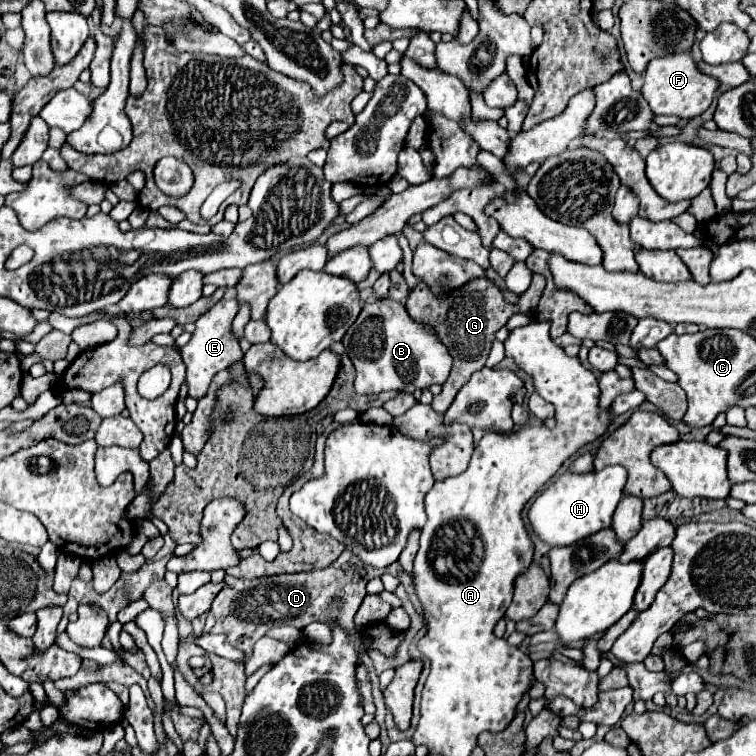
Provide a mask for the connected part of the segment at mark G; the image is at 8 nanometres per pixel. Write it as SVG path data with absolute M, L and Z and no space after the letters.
M533 275L531 287L525 291L525 295L519 295L519 303L517 305L511 305L511 303L507 303L503 299L501 291L491 283L491 279L469 281L467 287L449 293L447 299L433 297L433 293L429 293L427 285L423 285L421 281L417 283L417 287L409 293L405 309L407 309L407 313L411 315L413 321L433 327L437 337L439 337L439 341L449 349L449 355L453 357L451 375L443 383L443 391L437 397L433 397L433 403L431 403L431 407L437 413L445 413L449 409L449 405L453 403L457 391L461 389L463 381L469 379L471 373L475 373L475 371L485 367L485 359L487 359L487 355L491 351L491 343L495 341L495 333L501 327L505 327L509 317L513 313L525 313L529 317L533 317L543 289L545 289L545 277Z

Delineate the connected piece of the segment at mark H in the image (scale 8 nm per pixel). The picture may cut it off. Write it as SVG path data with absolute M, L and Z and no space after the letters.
M609 465L591 473L563 473L543 489L529 509L533 533L549 545L569 545L611 525L611 515L623 495L627 471L621 465Z

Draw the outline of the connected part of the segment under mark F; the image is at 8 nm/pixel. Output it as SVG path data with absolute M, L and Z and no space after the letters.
M689 51L685 53L673 53L665 57L657 57L649 61L645 73L643 73L645 85L643 85L643 97L649 103L651 111L655 115L675 115L681 119L693 119L707 111L711 105L715 91L719 89L719 81L701 73L697 69L697 63Z

